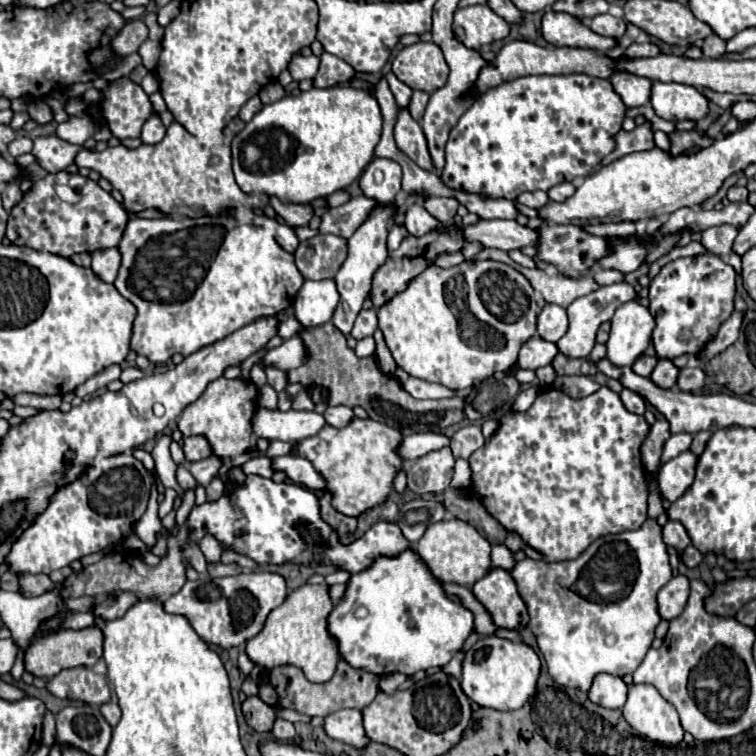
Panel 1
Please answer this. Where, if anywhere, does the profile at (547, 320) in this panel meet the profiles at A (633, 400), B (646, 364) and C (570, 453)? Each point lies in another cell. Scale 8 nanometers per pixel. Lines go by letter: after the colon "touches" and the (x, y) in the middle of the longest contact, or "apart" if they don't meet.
A: apart
B: apart
C: apart

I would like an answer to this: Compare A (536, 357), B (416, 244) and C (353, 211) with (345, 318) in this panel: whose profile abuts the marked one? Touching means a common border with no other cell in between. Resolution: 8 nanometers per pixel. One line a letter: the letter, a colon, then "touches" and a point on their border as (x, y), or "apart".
A: apart
B: touches (375, 272)
C: touches (364, 221)

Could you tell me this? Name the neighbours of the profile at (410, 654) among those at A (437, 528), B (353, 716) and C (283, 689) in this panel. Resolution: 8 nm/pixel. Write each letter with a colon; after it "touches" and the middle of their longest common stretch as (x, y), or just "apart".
A: touches (426, 565)
B: apart
C: touches (360, 667)

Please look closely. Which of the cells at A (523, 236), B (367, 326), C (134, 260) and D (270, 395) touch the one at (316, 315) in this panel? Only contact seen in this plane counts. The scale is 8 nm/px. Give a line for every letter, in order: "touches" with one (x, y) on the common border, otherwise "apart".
A: apart
B: apart
C: touches (297, 292)
D: apart

